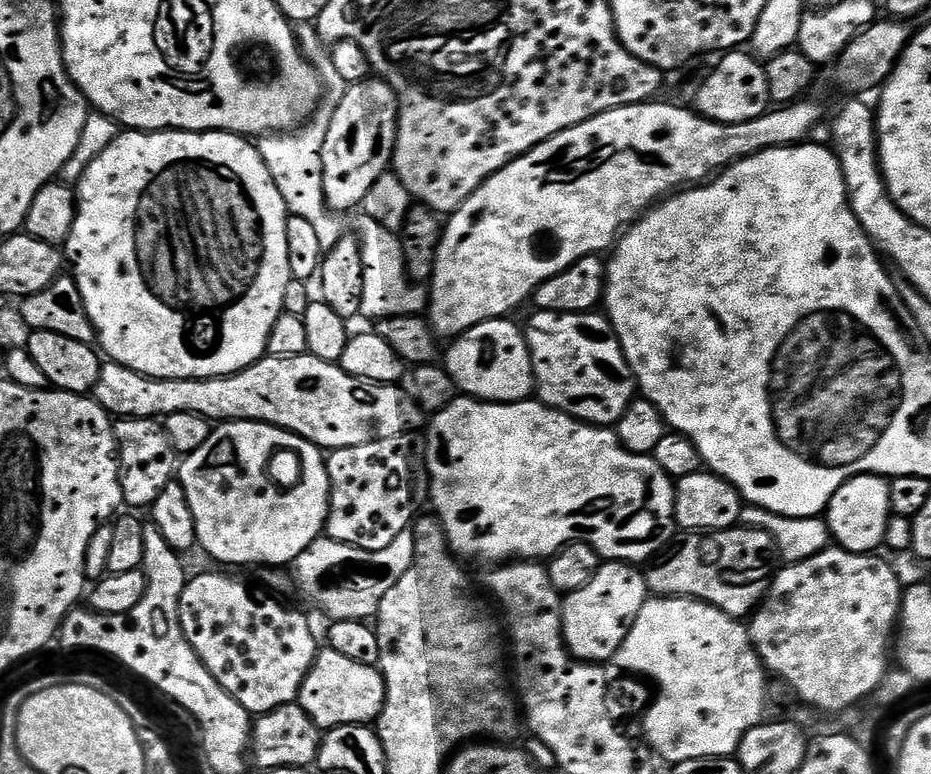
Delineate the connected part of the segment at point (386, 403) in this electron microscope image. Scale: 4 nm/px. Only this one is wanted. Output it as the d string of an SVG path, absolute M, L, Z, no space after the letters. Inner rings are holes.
M307 354L294 358L265 355L250 367L235 372L233 376L219 376L209 380L155 380L121 364L104 362L100 365L94 398L116 418L163 418L179 412L193 412L202 414L209 422L261 420L264 424L273 424L276 428L284 428L287 432L301 436L321 450L349 448L382 438L401 436L404 432L415 433L426 424L426 413L416 405L411 392L400 384L375 384L354 378L346 374L339 363L331 364Z

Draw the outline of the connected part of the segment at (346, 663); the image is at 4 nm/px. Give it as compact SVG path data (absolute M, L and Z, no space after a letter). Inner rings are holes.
M325 647L317 651L316 661L302 682L298 703L321 730L327 730L343 724L371 725L380 717L385 698L384 675L379 667L362 666L362 662L354 662L338 654L338 650Z

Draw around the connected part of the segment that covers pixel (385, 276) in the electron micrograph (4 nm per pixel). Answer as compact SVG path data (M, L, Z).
M364 218L361 221L358 239L364 273L360 316L375 322L391 316L421 315L428 307L428 293L419 283L408 279L408 272L404 268L404 251L400 245L401 237L393 229L383 228L377 220Z

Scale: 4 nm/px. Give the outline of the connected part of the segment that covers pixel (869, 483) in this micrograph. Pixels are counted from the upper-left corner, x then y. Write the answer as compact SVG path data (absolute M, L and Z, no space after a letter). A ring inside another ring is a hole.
M855 476L830 498L826 523L831 539L847 552L875 553L884 543L886 526L893 514L889 481L883 476Z

